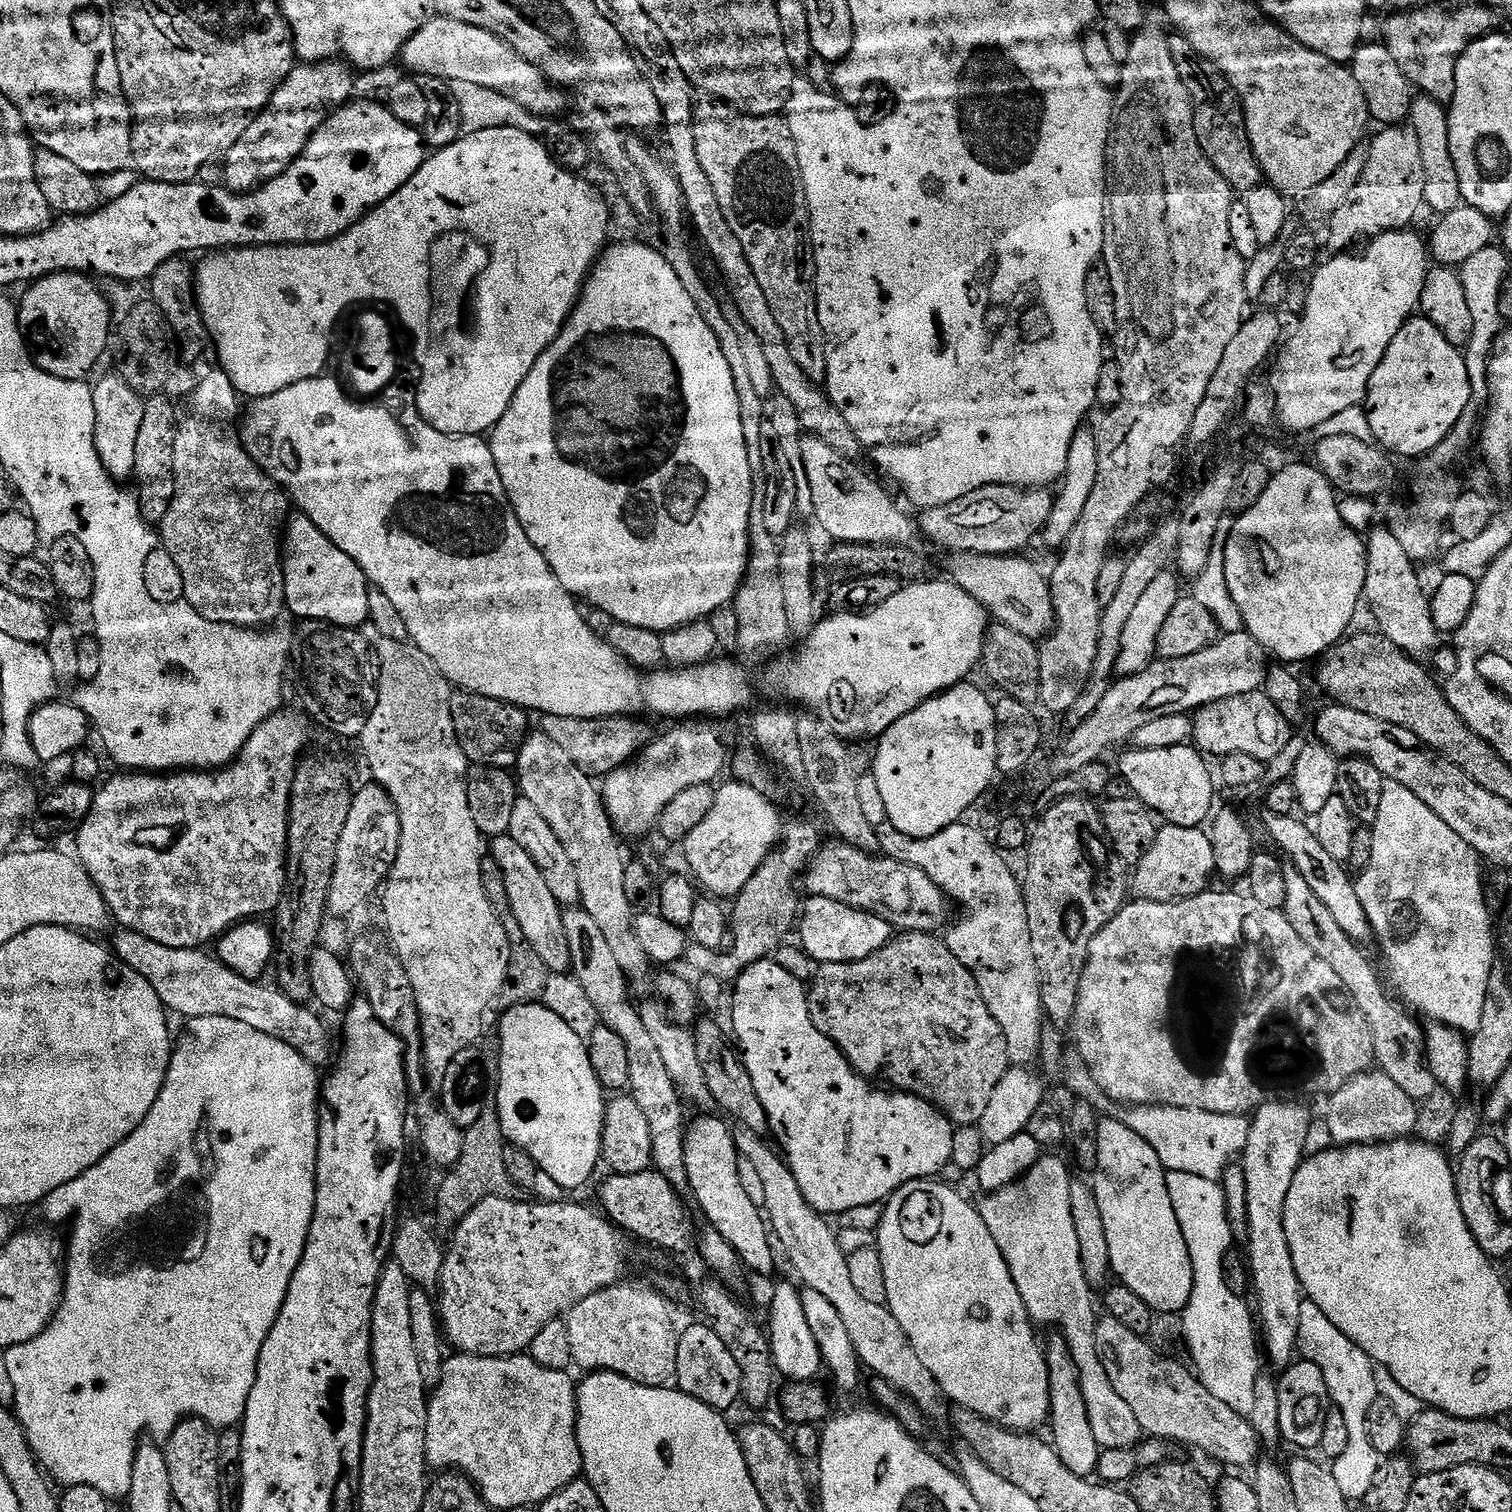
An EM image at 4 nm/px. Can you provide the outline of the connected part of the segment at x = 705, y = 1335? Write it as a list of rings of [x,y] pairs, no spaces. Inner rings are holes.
[[[699,1323],[692,1324],[680,1332],[674,1384],[690,1398],[698,1398],[698,1402],[724,1414],[727,1413],[727,1408],[734,1407],[740,1400],[742,1370],[738,1370],[738,1362],[734,1354],[726,1350],[722,1338],[718,1338],[718,1334],[714,1334],[714,1330],[708,1327],[707,1323]]]

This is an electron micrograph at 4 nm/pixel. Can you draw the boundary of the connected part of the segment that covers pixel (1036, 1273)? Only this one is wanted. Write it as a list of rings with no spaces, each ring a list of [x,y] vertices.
[[[1041,1155],[1040,1161],[1022,1180],[1015,1180],[997,1192],[987,1193],[983,1197],[984,1201],[979,1201],[978,1211],[982,1222],[986,1222],[986,1230],[990,1230],[994,1242],[998,1242],[1002,1258],[1006,1258],[1010,1278],[1014,1278],[1014,1286],[1018,1286],[1018,1294],[1022,1294],[1022,1302],[1033,1325],[1049,1324],[1049,1329],[1059,1330],[1066,1338],[1070,1354],[1078,1366],[1082,1394],[1086,1398],[1086,1411],[1090,1414],[1090,1430],[1094,1430],[1094,1438],[1101,1449],[1135,1449],[1141,1443],[1142,1431],[1125,1399],[1110,1384],[1095,1342],[1098,1313],[1092,1305],[1094,1288],[1086,1282],[1086,1274],[1082,1274],[1078,1234],[1074,1230],[1074,1218],[1070,1215],[1070,1186],[1073,1179],[1073,1173],[1068,1173],[1067,1166],[1058,1157]]]

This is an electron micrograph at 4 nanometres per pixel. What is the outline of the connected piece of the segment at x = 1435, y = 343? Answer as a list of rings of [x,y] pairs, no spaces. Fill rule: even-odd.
[[[1423,315],[1407,320],[1370,378],[1366,411],[1372,440],[1397,457],[1423,458],[1436,449],[1469,411],[1472,376],[1464,355]]]

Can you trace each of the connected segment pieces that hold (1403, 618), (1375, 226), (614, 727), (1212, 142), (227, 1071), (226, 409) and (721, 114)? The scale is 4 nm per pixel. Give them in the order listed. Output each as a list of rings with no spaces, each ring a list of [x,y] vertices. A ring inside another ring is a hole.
[[[1391,527],[1375,528],[1366,536],[1368,561],[1363,599],[1367,607],[1368,604],[1370,606],[1381,635],[1394,642],[1411,658],[1425,658],[1442,640],[1442,633],[1434,626],[1429,593],[1427,590],[1425,592],[1420,576],[1416,573],[1417,565],[1410,558],[1410,554],[1402,550],[1402,542],[1394,538]]]
[[[1395,126],[1395,127],[1381,127],[1379,129],[1380,133],[1373,138],[1372,142],[1367,145],[1368,150],[1368,160],[1365,170],[1362,172],[1362,178],[1358,180],[1358,185],[1354,186],[1354,190],[1350,190],[1350,198],[1346,198],[1346,202],[1342,202],[1342,206],[1338,206],[1338,210],[1332,217],[1327,221],[1328,224],[1328,240],[1326,236],[1326,244],[1328,244],[1333,249],[1333,253],[1340,254],[1348,248],[1351,244],[1356,244],[1359,240],[1364,240],[1363,242],[1371,241],[1373,238],[1380,236],[1384,232],[1399,232],[1401,230],[1407,229],[1408,224],[1416,215],[1419,214],[1420,208],[1425,207],[1424,203],[1424,171],[1422,170],[1422,150],[1418,150],[1418,138],[1414,134],[1414,130],[1410,126]]]
[[[541,715],[539,720],[539,731],[544,732],[546,738],[551,738],[557,746],[562,746],[562,750],[566,750],[566,755],[574,762],[574,766],[578,766],[578,770],[582,770],[582,774],[593,778],[603,778],[616,768],[623,768],[654,739],[651,726],[643,724],[640,718],[562,718]]]
[[[1179,34],[1169,35],[1170,55],[1174,58],[1174,66],[1178,66],[1178,74],[1190,94],[1190,102],[1194,110],[1194,134],[1198,134],[1198,146],[1202,146],[1202,154],[1222,174],[1222,178],[1233,193],[1247,194],[1264,180],[1264,171],[1260,168],[1258,158],[1250,146],[1250,134],[1246,130],[1244,107],[1232,84],[1190,42]]]
[[[194,1018],[188,1020],[185,1030],[175,1041],[172,1050],[172,1061],[168,1067],[168,1073],[164,1079],[162,1090],[158,1094],[158,1102],[150,1106],[150,1114],[142,1118],[138,1130],[130,1134],[110,1154],[106,1154],[86,1174],[74,1178],[74,1182],[66,1182],[66,1186],[58,1186],[58,1190],[50,1193],[42,1201],[44,1216],[52,1224],[64,1224],[67,1220],[72,1220],[72,1237],[66,1244],[66,1275],[63,1277],[64,1294],[60,1301],[60,1307],[52,1313],[52,1321],[30,1342],[22,1342],[18,1346],[7,1349],[3,1353],[6,1358],[6,1366],[10,1370],[10,1382],[14,1382],[14,1411],[17,1420],[20,1421],[21,1428],[24,1429],[28,1445],[36,1455],[37,1461],[46,1469],[47,1475],[51,1477],[57,1485],[73,1488],[74,1486],[94,1486],[94,1490],[102,1490],[102,1494],[109,1498],[127,1498],[130,1494],[130,1478],[132,1477],[132,1463],[136,1457],[136,1449],[141,1443],[144,1431],[147,1430],[152,1438],[166,1438],[176,1429],[180,1421],[189,1418],[205,1420],[208,1427],[213,1430],[232,1430],[237,1427],[244,1419],[246,1402],[250,1398],[250,1390],[254,1390],[256,1381],[256,1367],[258,1366],[258,1354],[282,1310],[282,1302],[286,1302],[286,1290],[290,1290],[290,1278],[294,1278],[294,1270],[298,1270],[298,1262],[304,1253],[308,1231],[312,1225],[312,1215],[314,1214],[314,1202],[316,1201],[316,1159],[318,1158],[318,1142],[320,1141],[320,1113],[318,1105],[321,1101],[320,1089],[321,1081],[316,1080],[317,1069],[306,1058],[302,1058],[300,1052],[284,1042],[278,1042],[276,1038],[270,1038],[270,1034],[262,1034],[258,1030],[245,1026],[243,1022],[234,1022],[234,1018]]]
[[[215,370],[216,372],[208,372],[196,384],[196,389],[192,392],[192,405],[188,408],[188,417],[182,419],[176,425],[176,437],[174,438],[174,468],[173,468],[173,500],[170,502],[169,509],[166,510],[165,518],[158,525],[160,531],[159,543],[170,554],[170,558],[174,558],[174,562],[178,565],[178,571],[182,574],[182,590],[184,591],[184,600],[190,606],[194,606],[194,610],[198,610],[198,614],[202,614],[202,618],[210,618],[210,622],[222,622],[230,626],[238,626],[239,628],[259,628],[272,626],[277,623],[276,620],[280,616],[280,611],[285,611],[284,602],[284,557],[282,555],[282,533],[286,527],[286,521],[290,515],[290,501],[287,492],[274,483],[270,477],[254,462],[254,458],[250,458],[250,454],[244,445],[240,443],[235,435],[232,436],[224,429],[224,423],[232,420],[236,415],[239,417],[240,403],[242,397],[236,391],[236,387],[230,382],[230,378],[223,370]]]
[[[704,98],[701,101],[701,104],[699,101],[695,105],[692,114],[694,150],[698,152],[698,162],[702,164],[702,170],[706,172],[706,178],[714,188],[718,206],[722,206],[722,214],[726,214],[726,222],[730,222],[730,230],[734,230],[738,242],[742,242],[742,250],[746,250],[750,270],[754,270],[754,275],[766,294],[766,302],[770,302],[770,311],[778,321],[778,326],[782,326],[782,334],[786,334],[790,355],[815,384],[823,385],[827,381],[826,342],[816,305],[816,263],[812,260],[808,199],[792,128],[780,114],[748,116],[720,100]]]

